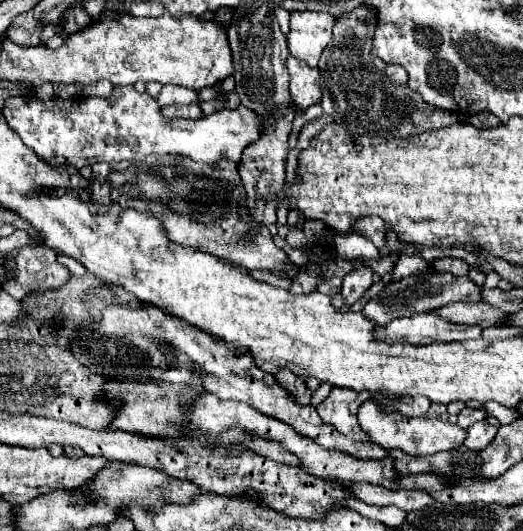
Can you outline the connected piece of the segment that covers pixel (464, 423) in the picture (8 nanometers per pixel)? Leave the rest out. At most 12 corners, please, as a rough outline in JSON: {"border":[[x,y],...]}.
{"border":[[463,408],[459,428],[467,430],[473,422],[485,422],[485,410]]}

